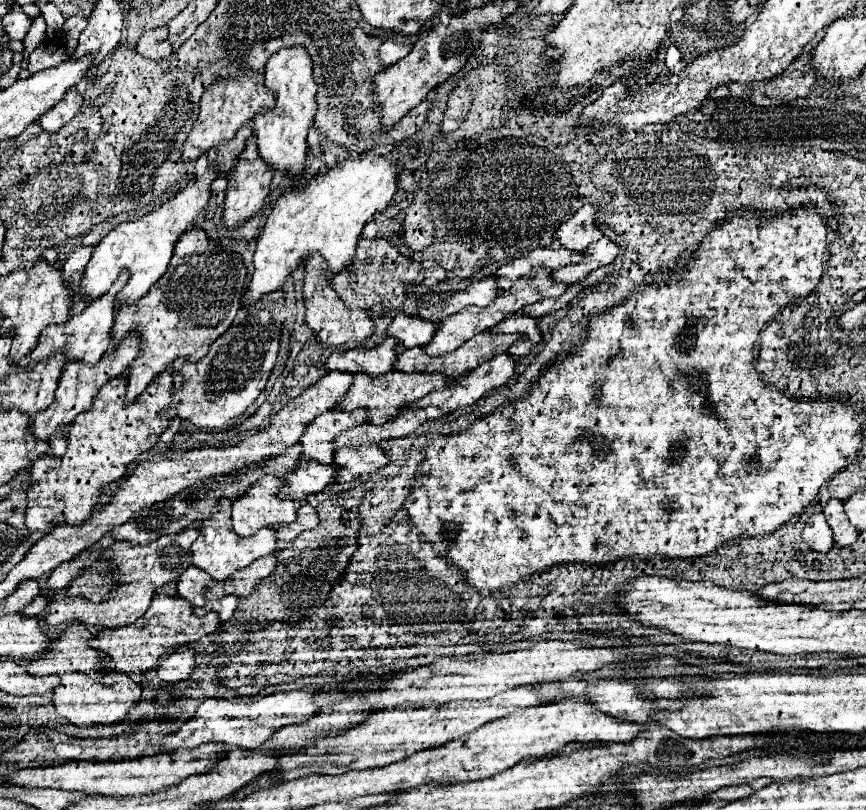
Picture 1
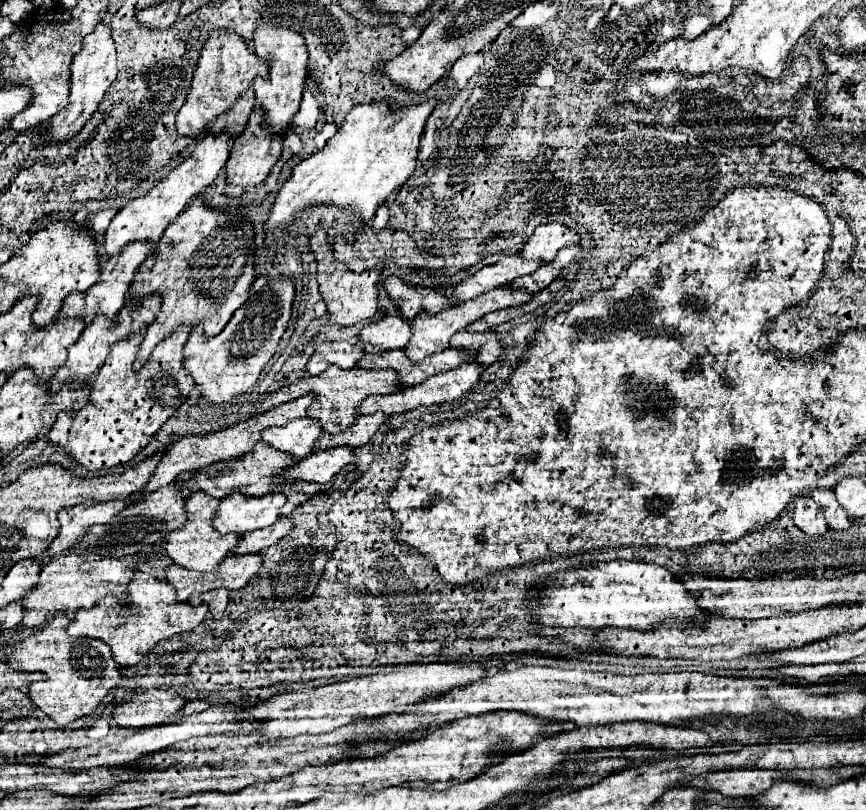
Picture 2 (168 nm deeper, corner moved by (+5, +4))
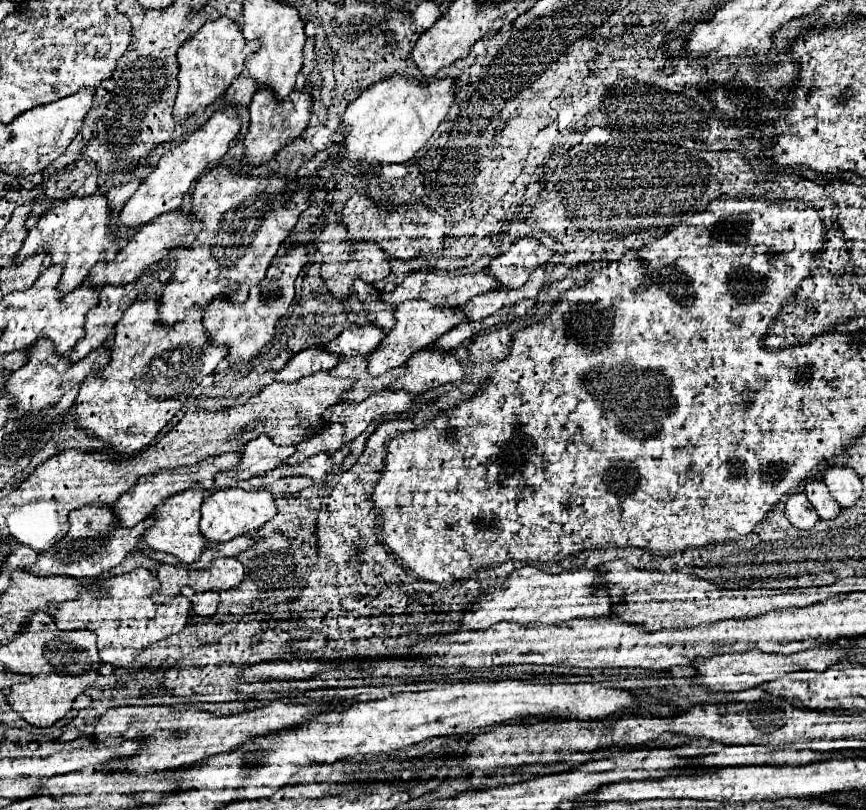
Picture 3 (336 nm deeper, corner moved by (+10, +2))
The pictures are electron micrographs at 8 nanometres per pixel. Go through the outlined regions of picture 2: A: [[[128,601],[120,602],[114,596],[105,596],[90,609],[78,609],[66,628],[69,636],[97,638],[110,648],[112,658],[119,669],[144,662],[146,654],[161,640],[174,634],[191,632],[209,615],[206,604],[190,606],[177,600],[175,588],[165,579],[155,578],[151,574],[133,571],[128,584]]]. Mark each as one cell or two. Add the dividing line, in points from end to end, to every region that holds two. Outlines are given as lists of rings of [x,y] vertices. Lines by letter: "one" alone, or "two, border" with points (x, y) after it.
A: one

